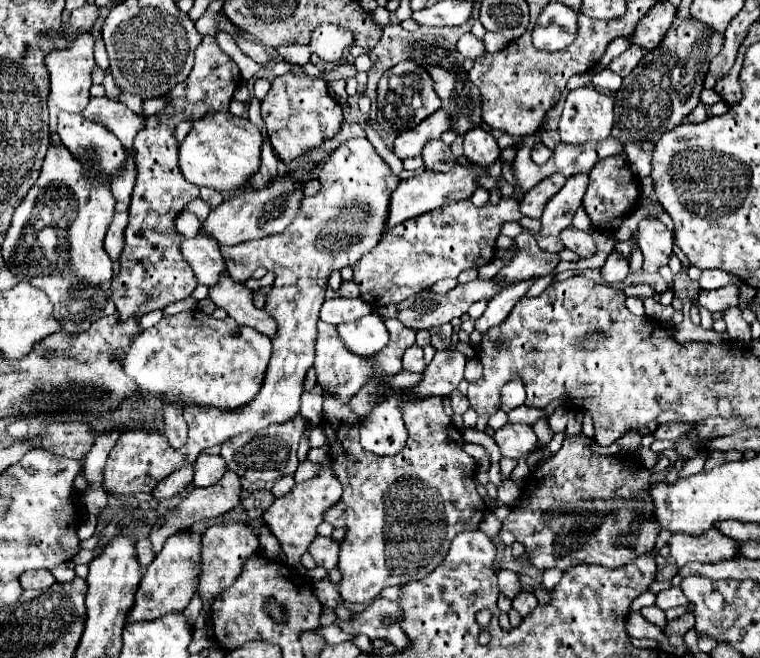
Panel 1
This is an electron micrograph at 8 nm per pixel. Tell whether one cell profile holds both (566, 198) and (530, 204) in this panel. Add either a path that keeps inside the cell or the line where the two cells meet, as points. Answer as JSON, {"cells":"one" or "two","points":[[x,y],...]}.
{"cells":"two","points":[[540,219],[547,203],[563,188],[567,178]]}

